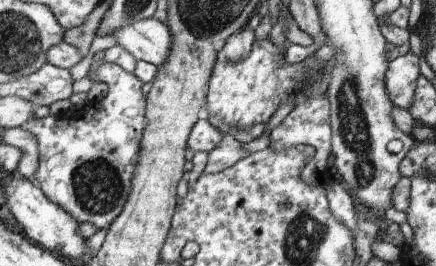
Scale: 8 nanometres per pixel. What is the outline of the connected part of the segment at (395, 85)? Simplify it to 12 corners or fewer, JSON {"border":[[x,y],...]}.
{"border":[[418,56],[390,62],[385,89],[394,106],[410,109],[420,77]]}

